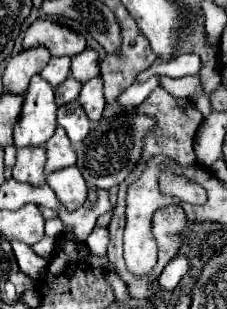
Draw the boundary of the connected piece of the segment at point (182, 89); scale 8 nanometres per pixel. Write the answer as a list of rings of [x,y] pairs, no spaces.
[[[167,76],[160,77],[160,85],[169,91],[173,97],[194,99],[198,91],[202,91],[200,77],[172,78]]]

